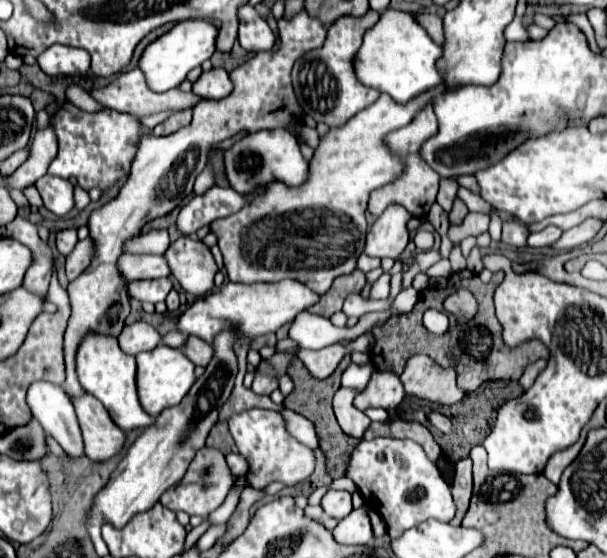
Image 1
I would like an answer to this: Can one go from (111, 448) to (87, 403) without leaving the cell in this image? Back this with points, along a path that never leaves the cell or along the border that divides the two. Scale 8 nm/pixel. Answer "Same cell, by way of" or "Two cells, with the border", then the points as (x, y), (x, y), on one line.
Same cell, by way of (109, 445), (95, 428)

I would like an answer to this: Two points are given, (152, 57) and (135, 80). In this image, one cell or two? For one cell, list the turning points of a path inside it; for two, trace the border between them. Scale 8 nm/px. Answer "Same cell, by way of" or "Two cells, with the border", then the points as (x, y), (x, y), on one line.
Two cells, with the border (138, 68), (141, 68), (141, 71), (145, 74), (149, 87), (153, 91), (165, 92), (170, 91), (174, 88), (180, 88)

